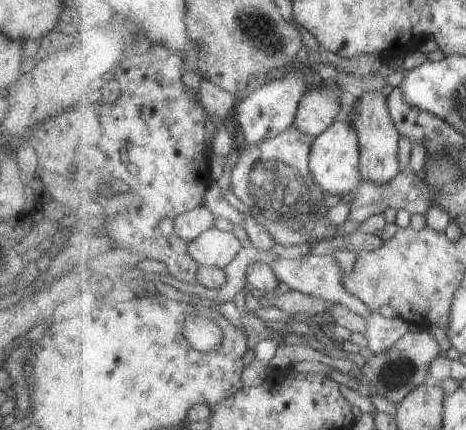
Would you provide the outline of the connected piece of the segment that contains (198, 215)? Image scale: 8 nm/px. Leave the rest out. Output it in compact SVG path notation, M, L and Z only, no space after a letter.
M200 205L174 220L174 232L184 241L191 243L203 232L214 228L214 220L214 214L206 206Z

